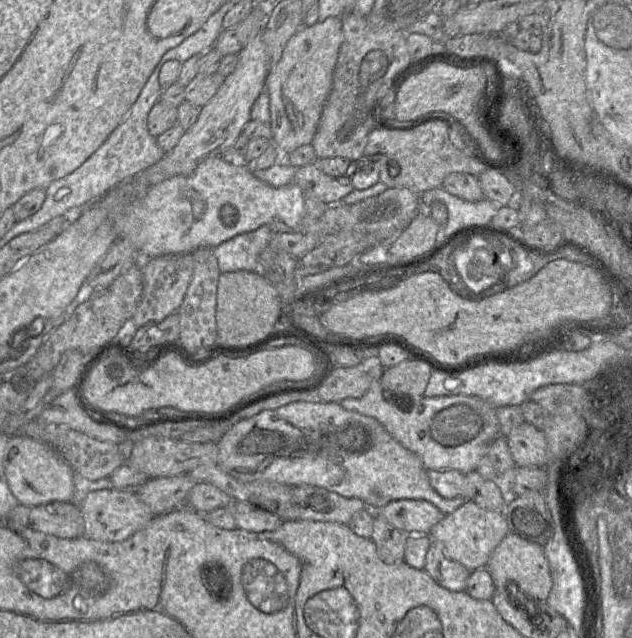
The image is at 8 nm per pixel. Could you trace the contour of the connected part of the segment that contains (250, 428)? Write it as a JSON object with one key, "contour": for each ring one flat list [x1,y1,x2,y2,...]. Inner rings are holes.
{"contour":[[296,402,263,411,234,425,217,442,217,447,217,465,236,479,268,480,289,487,320,487,346,498,359,498,373,511,396,500,425,500,445,515,465,502,462,498,444,498,439,495,430,485,428,470,416,454,403,447,376,419,348,411,340,402]]}

